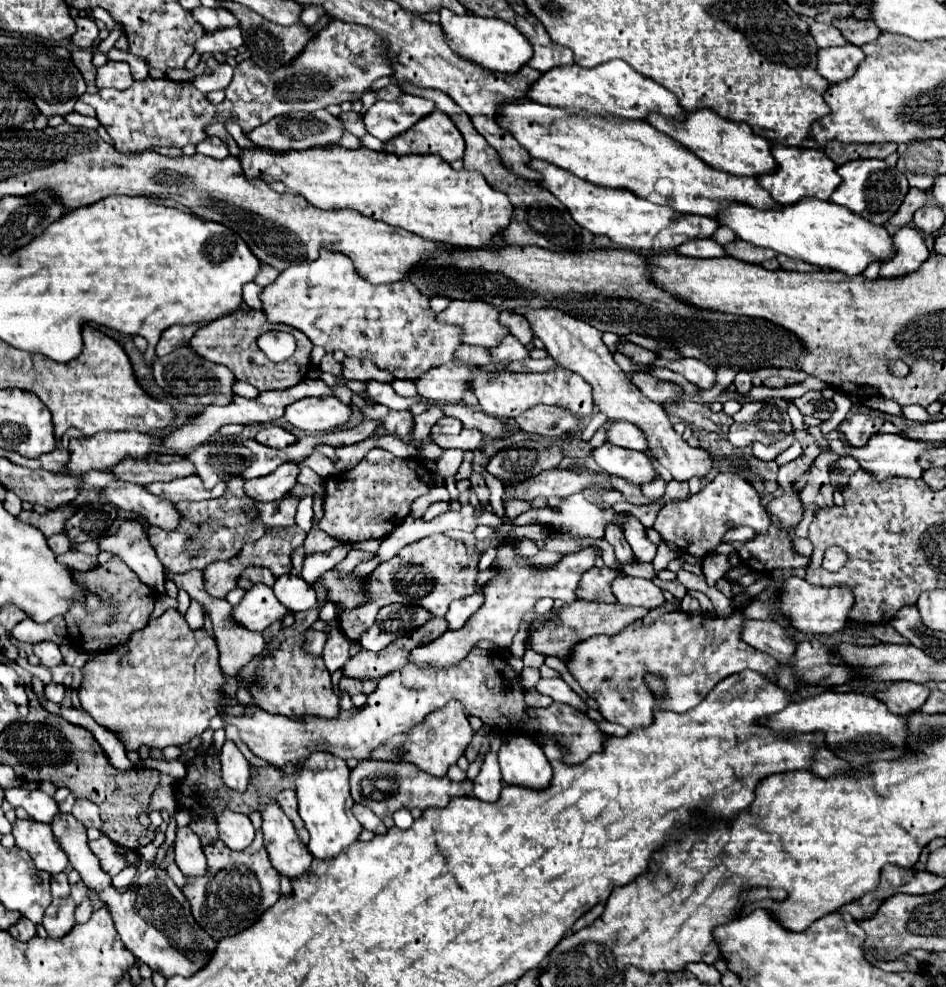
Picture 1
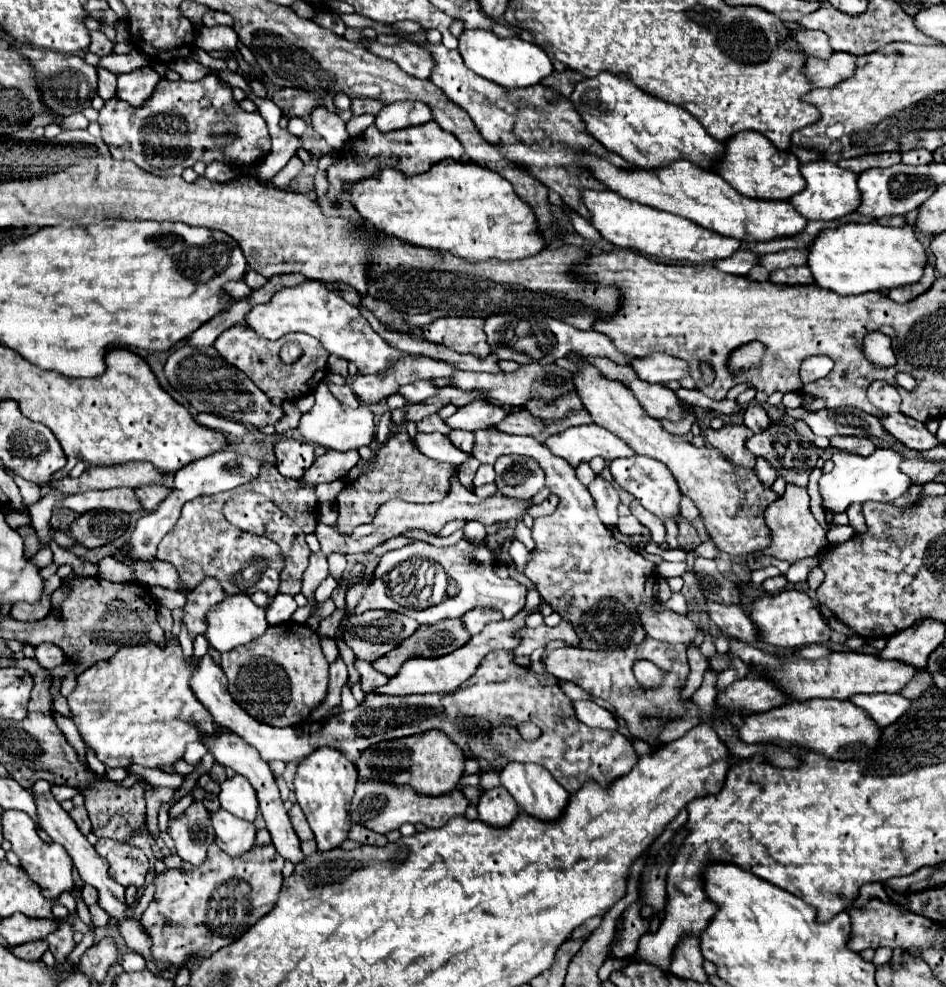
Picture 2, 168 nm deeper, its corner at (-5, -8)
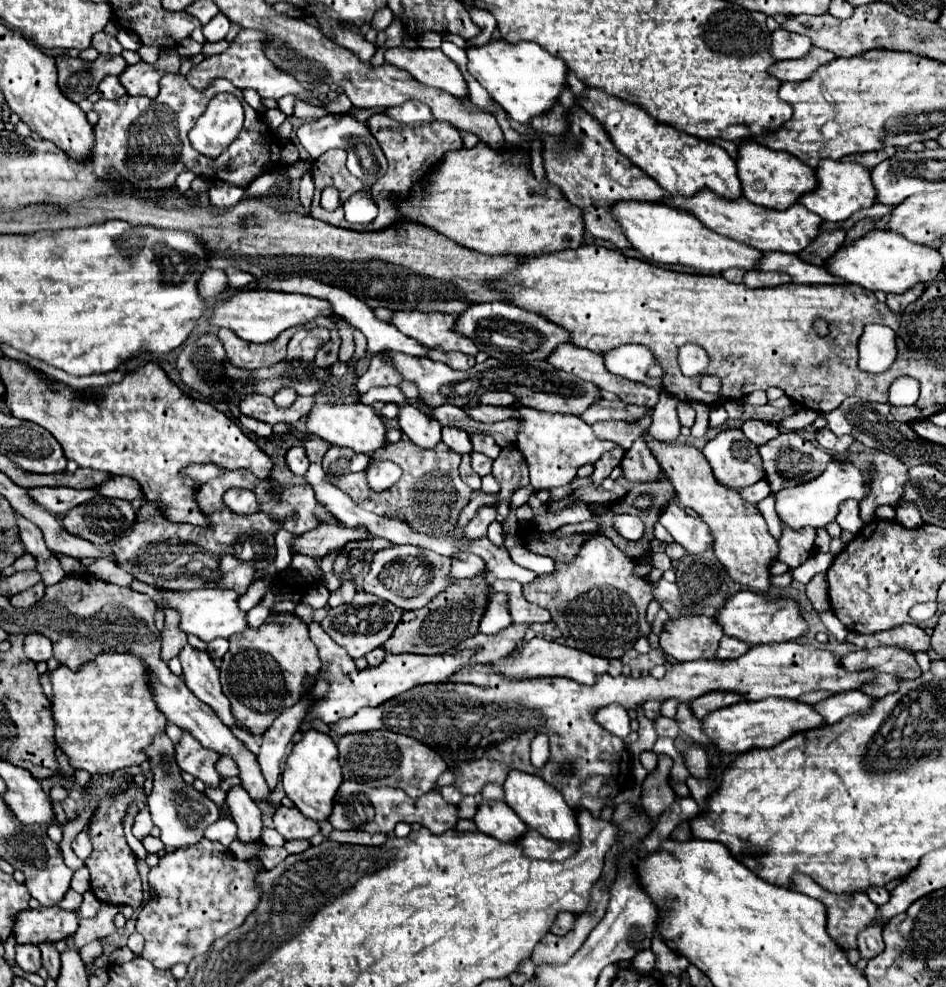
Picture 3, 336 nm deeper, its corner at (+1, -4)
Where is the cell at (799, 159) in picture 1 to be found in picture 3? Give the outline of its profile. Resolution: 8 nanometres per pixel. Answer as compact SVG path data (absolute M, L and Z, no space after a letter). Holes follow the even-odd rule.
M825 159L825 161L819 163L819 167L815 171L817 171L819 185L817 185L815 191L803 195L799 199L799 203L805 205L809 211L821 215L825 221L829 221L829 223L843 223L853 213L875 205L875 187L871 183L871 171L865 169L863 165L849 163L849 161Z

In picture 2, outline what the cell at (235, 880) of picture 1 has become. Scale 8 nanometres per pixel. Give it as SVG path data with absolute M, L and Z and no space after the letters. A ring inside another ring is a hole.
M211 843L201 867L185 863L181 869L167 869L157 877L155 899L143 913L141 923L153 939L153 957L159 967L167 969L167 963L181 967L191 957L205 959L253 927L279 899L283 863L271 843L257 845L243 857L229 857L217 843Z

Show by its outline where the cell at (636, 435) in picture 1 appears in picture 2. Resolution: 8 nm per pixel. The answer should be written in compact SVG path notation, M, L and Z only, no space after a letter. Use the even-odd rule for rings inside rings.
M595 423L569 427L557 435L551 435L545 441L545 447L553 455L569 461L573 467L577 467L581 461L591 461L597 455L611 461L617 457L631 457L635 453L623 439L617 439L613 431Z

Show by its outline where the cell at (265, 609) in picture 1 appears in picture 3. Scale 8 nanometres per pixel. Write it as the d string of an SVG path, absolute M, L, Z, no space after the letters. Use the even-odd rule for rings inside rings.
M159 589L159 593L165 599L165 607L175 609L179 613L179 617L181 617L179 619L179 629L189 633L189 635L197 635L205 643L209 643L209 641L213 641L217 637L229 639L231 635L243 633L247 629L245 613L237 605L239 595L235 591L227 591L227 589L199 589L199 591L167 591L167 589Z

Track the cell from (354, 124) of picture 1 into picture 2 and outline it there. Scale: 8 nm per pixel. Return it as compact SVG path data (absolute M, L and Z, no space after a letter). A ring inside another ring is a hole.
M325 106L315 108L310 115L311 124L329 146L342 149L350 136L346 131L346 123Z

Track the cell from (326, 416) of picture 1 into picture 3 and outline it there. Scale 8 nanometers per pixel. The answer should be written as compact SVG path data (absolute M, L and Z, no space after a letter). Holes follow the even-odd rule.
M321 391L315 393L315 405L307 417L307 429L309 433L319 435L321 439L329 441L337 447L351 447L355 453L367 453L373 455L375 451L387 447L387 429L381 421L381 417L373 411L369 405L351 403L351 405L331 405L327 401L327 395Z

